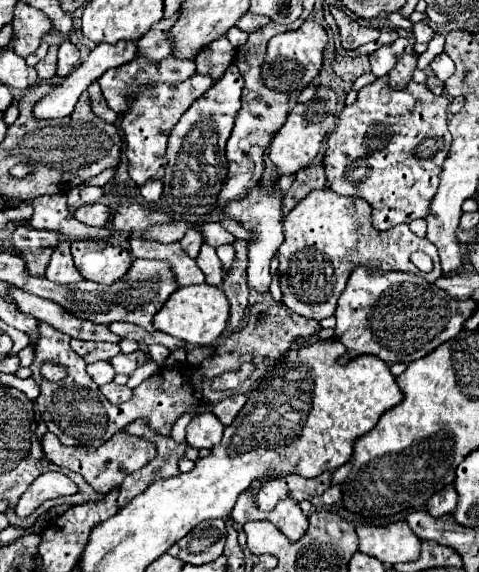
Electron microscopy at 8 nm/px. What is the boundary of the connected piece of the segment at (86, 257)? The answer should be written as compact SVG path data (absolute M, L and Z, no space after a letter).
M72 241L72 257L84 279L96 283L114 283L118 281L132 265L132 255L108 241Z

